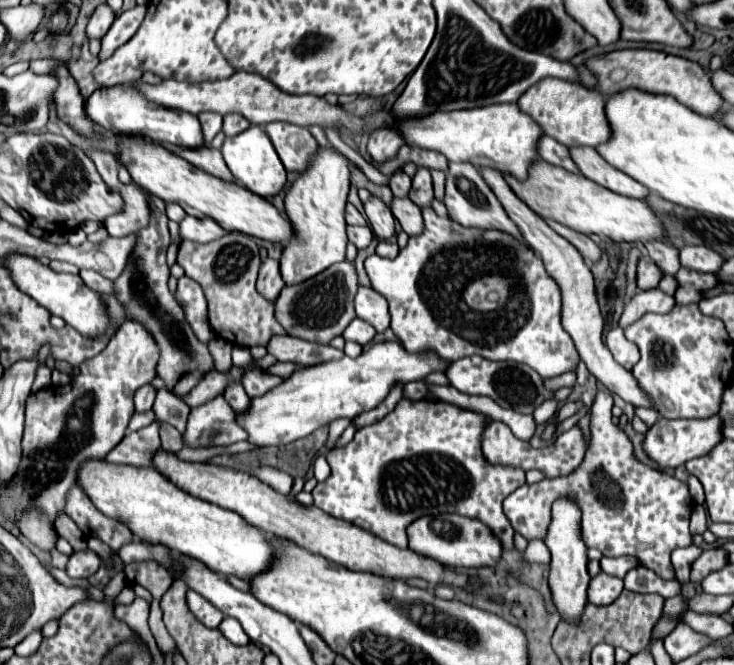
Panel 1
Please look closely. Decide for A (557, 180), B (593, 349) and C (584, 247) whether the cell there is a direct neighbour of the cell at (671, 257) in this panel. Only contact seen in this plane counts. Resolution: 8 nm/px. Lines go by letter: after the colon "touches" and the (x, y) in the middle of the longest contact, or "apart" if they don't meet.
A: touches (652, 239)
B: apart
C: apart

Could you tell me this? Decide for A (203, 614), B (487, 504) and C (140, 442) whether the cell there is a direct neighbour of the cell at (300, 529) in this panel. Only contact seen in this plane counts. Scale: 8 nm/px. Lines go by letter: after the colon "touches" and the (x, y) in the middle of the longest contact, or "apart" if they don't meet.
A: apart
B: touches (359, 528)
C: touches (153, 455)

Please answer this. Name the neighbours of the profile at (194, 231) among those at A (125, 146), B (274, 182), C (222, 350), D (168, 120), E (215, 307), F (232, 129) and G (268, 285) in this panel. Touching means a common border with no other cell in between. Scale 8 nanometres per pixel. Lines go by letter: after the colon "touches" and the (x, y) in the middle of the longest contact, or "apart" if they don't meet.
A: touches (209, 218)
B: apart
C: apart
D: apart
E: touches (203, 243)
F: apart
G: apart

